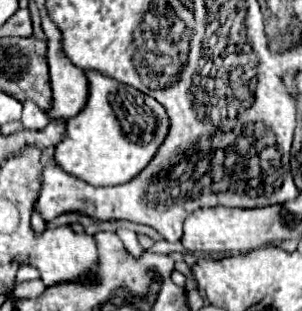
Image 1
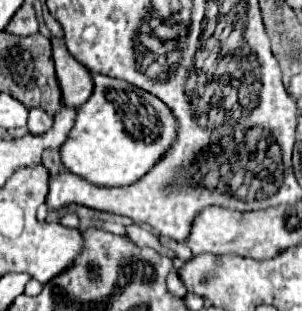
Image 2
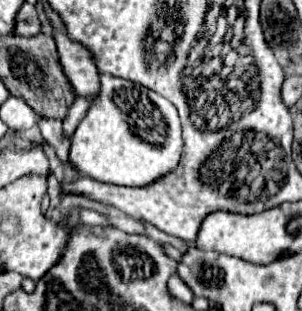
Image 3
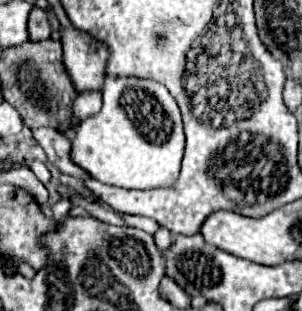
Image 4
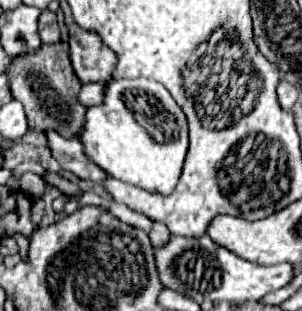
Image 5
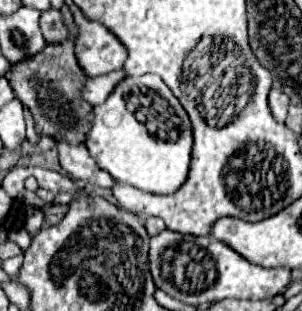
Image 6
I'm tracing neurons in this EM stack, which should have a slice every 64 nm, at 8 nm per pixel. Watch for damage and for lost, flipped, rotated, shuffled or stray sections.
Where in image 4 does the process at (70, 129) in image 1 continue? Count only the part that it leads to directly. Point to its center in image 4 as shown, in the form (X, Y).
(114, 153)

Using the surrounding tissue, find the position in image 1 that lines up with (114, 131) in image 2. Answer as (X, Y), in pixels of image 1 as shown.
(117, 133)

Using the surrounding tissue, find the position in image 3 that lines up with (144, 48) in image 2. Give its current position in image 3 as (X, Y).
(143, 47)

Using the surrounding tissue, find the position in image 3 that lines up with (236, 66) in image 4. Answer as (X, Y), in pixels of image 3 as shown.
(233, 71)

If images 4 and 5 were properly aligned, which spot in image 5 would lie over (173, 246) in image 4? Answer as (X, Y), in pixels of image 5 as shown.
(176, 251)

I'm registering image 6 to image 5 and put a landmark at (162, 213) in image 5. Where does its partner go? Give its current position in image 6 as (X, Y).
(161, 213)

